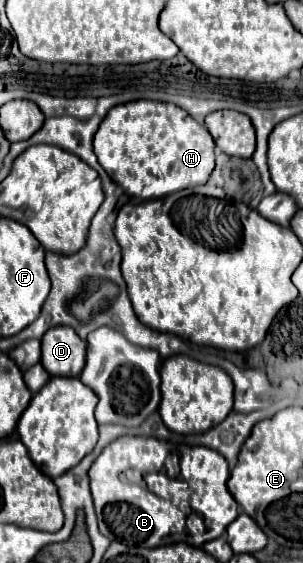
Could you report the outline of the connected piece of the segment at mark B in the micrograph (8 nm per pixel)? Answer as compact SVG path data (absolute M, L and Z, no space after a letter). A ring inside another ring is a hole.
M137 435L119 437L95 459L89 479L99 531L127 545L191 543L201 547L223 535L225 527L239 515L239 505L227 491L227 461L201 445L177 445Z

